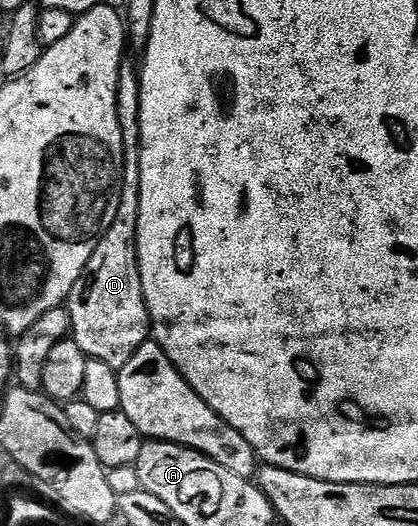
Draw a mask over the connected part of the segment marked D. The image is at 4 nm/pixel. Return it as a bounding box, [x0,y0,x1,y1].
[66,131,150,368]

